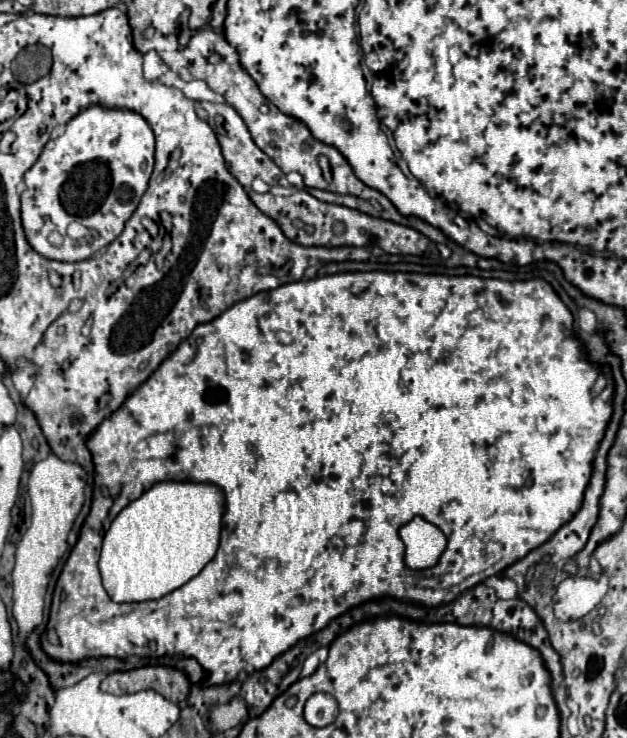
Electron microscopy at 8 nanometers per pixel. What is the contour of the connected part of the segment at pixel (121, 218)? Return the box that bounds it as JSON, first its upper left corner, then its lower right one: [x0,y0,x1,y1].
[22,104,154,262]

